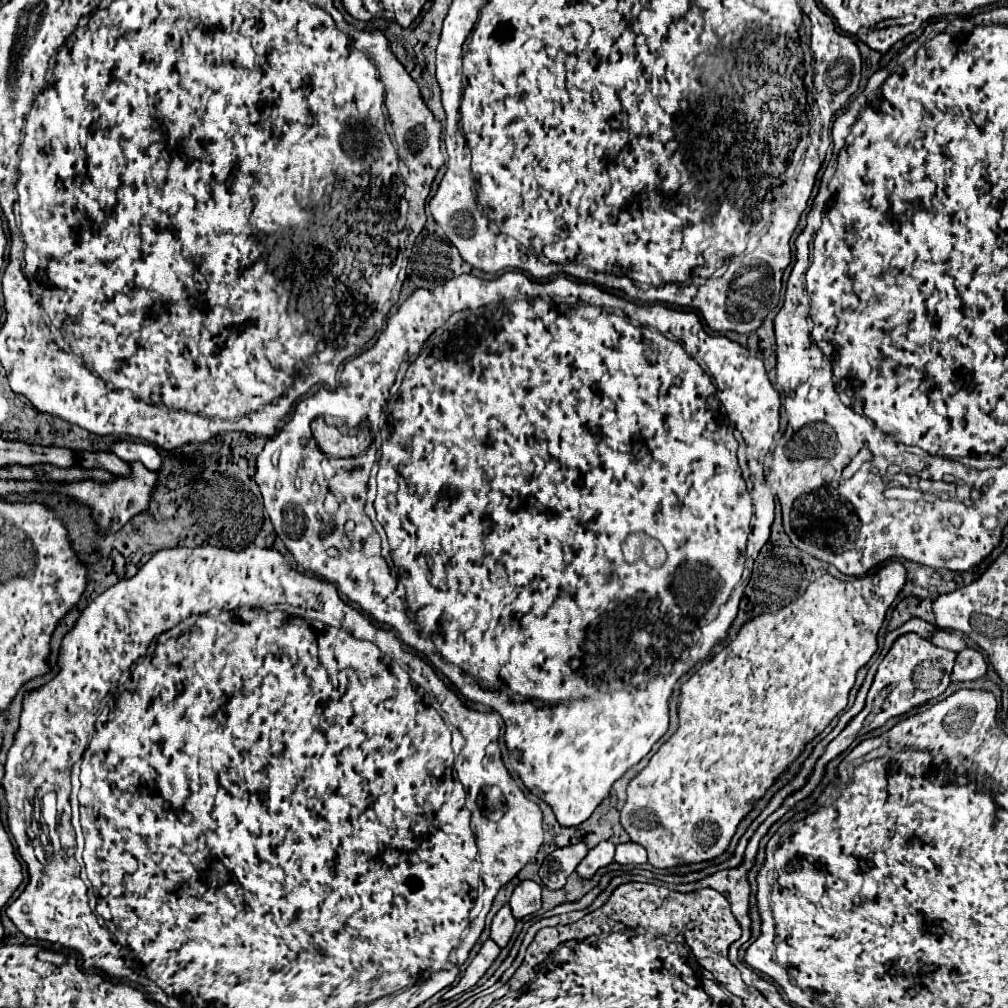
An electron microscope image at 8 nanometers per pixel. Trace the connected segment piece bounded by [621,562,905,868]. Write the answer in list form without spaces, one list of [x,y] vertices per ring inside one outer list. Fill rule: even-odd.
[[[889,562],[877,568],[873,574],[855,578],[855,580],[839,580],[831,574],[823,574],[815,582],[809,584],[805,594],[795,600],[793,604],[785,606],[777,614],[761,614],[747,622],[735,640],[729,642],[721,652],[717,652],[711,660],[707,660],[683,686],[681,686],[681,698],[679,698],[679,730],[653,754],[649,764],[629,782],[627,788],[627,802],[621,810],[621,824],[629,832],[633,842],[639,842],[641,846],[647,848],[649,862],[657,868],[671,868],[679,862],[701,862],[701,860],[711,860],[719,856],[721,852],[727,850],[737,824],[741,822],[743,816],[749,814],[753,808],[755,800],[759,800],[765,790],[775,782],[775,778],[801,754],[805,744],[813,740],[845,706],[847,706],[847,696],[849,690],[855,682],[855,674],[861,666],[869,662],[869,658],[877,650],[877,632],[883,624],[887,608],[893,604],[897,594],[901,592],[905,584],[905,568],[901,562]]]

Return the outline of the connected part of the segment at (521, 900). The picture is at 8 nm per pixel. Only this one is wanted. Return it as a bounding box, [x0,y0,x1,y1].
[509,880,541,920]

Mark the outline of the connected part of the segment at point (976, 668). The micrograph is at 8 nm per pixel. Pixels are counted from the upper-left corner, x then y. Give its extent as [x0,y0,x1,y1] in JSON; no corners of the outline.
[951,648,987,680]

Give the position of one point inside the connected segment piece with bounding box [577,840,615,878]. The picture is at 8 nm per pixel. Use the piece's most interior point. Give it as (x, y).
(602, 854)

